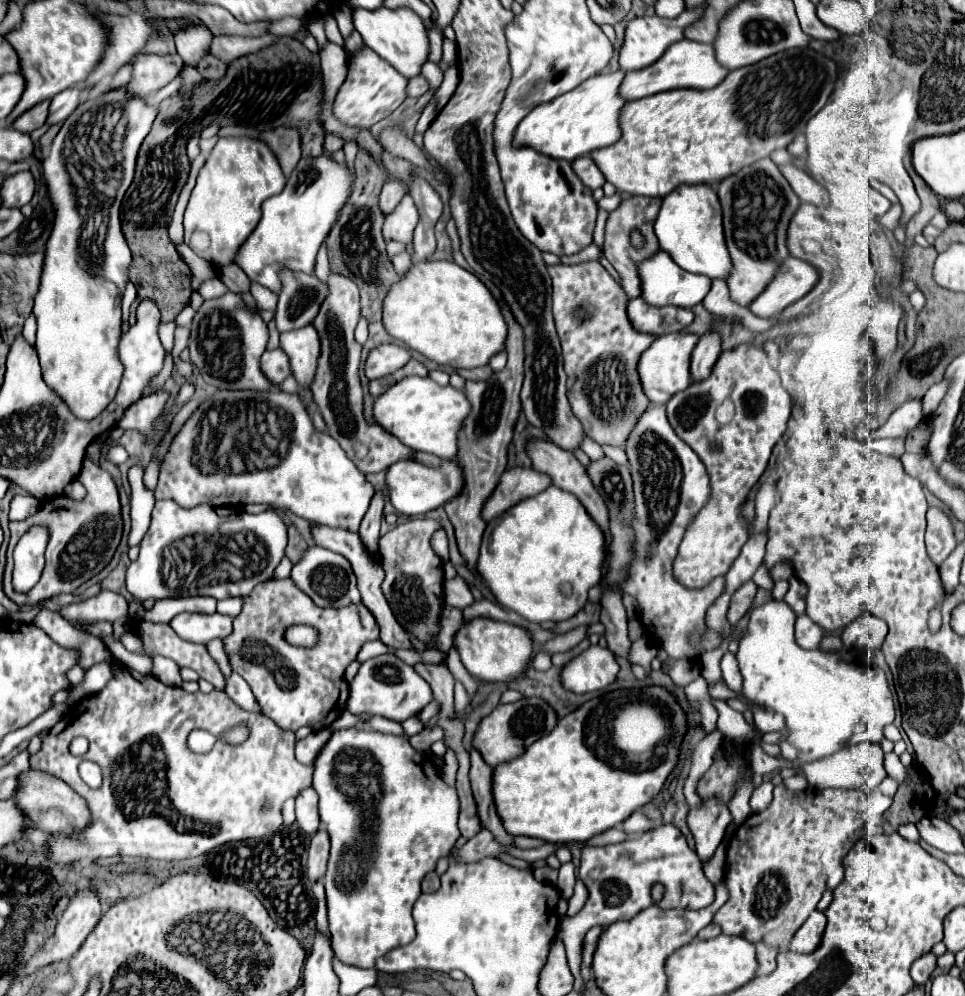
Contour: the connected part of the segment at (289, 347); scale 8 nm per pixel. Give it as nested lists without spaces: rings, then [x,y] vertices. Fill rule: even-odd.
[[[312,326],[280,334],[280,348],[288,354],[292,374],[302,386],[310,386],[320,356],[318,334]]]

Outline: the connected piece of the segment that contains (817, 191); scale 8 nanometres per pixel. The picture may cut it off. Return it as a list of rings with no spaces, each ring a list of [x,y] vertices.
[[[792,164],[782,166],[780,170],[786,176],[786,180],[790,182],[794,194],[802,202],[810,202],[810,204],[816,204],[816,206],[832,206],[832,202],[834,202],[832,194],[822,184],[818,184],[812,176],[808,176],[804,170],[800,170]]]

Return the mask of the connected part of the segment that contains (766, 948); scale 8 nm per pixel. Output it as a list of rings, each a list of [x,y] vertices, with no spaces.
[[[760,940],[756,944],[756,950],[758,950],[758,962],[760,962],[760,970],[758,974],[770,974],[774,968],[776,968],[776,956],[778,956],[778,948],[776,946],[770,946],[766,944],[764,940]]]

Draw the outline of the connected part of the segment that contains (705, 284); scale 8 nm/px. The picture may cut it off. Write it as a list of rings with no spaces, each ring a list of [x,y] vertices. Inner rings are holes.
[[[656,252],[656,256],[644,260],[640,264],[640,280],[642,280],[642,298],[652,306],[680,306],[694,308],[704,300],[710,290],[710,280],[706,276],[696,276],[678,268],[666,252]]]

